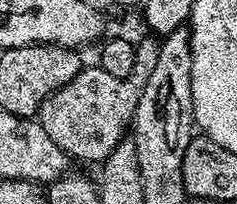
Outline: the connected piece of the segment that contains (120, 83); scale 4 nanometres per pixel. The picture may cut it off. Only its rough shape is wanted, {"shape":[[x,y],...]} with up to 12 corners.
{"shape":[[160,40],[127,78],[87,65],[36,120],[71,159],[101,164],[131,129]]}

